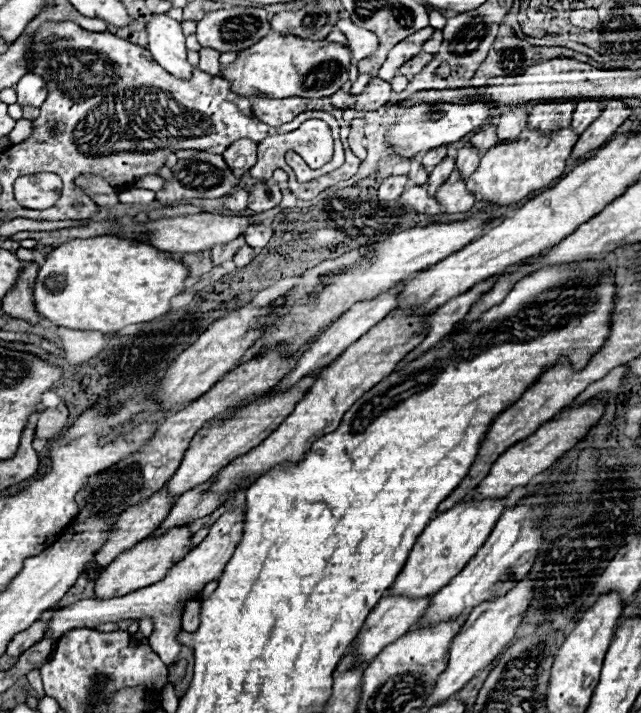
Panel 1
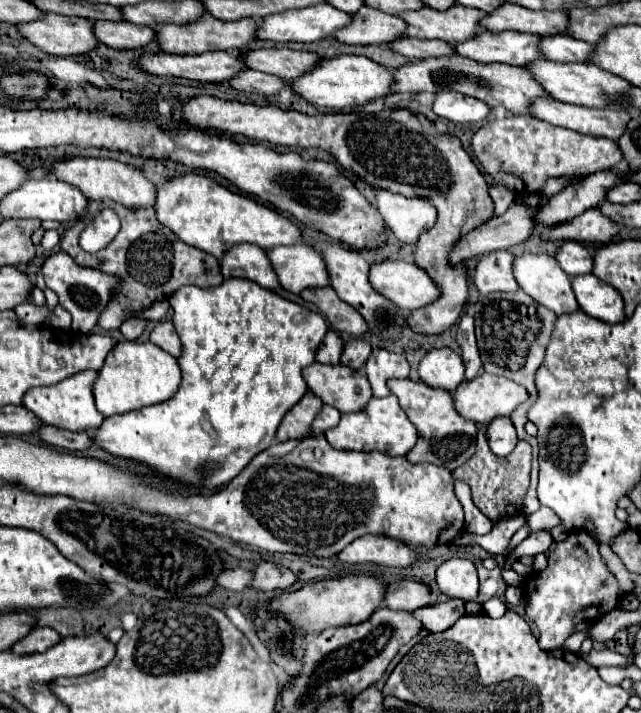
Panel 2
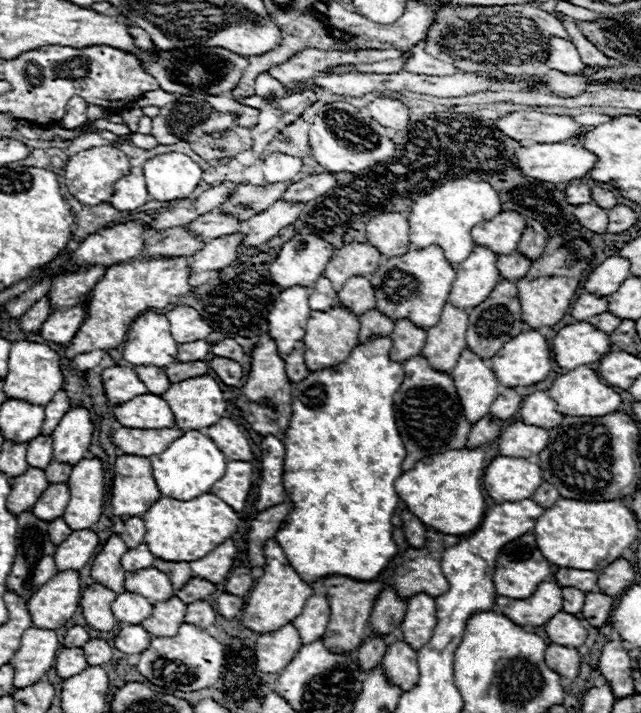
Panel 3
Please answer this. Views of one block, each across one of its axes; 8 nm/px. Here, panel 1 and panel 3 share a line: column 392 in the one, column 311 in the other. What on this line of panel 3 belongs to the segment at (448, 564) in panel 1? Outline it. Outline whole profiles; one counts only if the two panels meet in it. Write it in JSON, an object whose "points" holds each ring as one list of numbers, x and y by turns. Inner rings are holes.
{"points":[[270,538,264,544,264,556,266,556,266,564,264,564,264,574,262,578,258,578,246,598,246,606,244,606,244,614,242,614,242,622,246,628,264,634,264,632,272,632,272,628,280,628,288,622,292,622,304,608,306,600,314,594,312,584,304,582,298,572,292,568,292,564,288,562,282,546]]}

